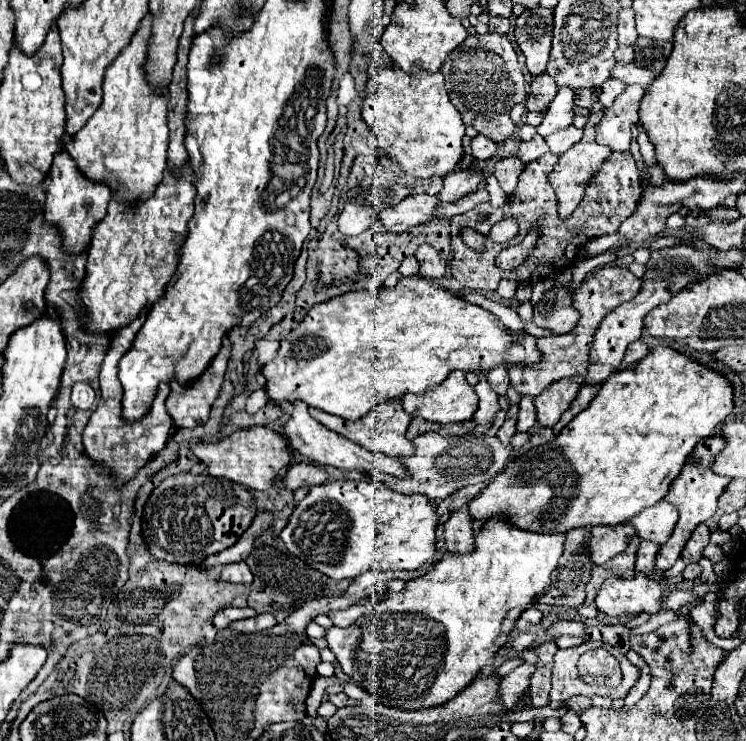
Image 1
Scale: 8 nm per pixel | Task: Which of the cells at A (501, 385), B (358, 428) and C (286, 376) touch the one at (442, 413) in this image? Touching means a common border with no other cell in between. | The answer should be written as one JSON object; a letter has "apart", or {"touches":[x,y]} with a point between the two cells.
{"A":"apart","B":{"touches":[405,409]},"C":{"touches":[435,385]}}

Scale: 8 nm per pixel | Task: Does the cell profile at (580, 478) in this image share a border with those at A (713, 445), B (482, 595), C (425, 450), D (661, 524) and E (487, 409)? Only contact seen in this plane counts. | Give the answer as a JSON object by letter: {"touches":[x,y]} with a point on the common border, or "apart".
{"A":{"touches":[686,460]},"B":{"touches":[519,528]},"C":{"touches":[501,469]},"D":{"touches":[645,508]},"E":"apart"}

